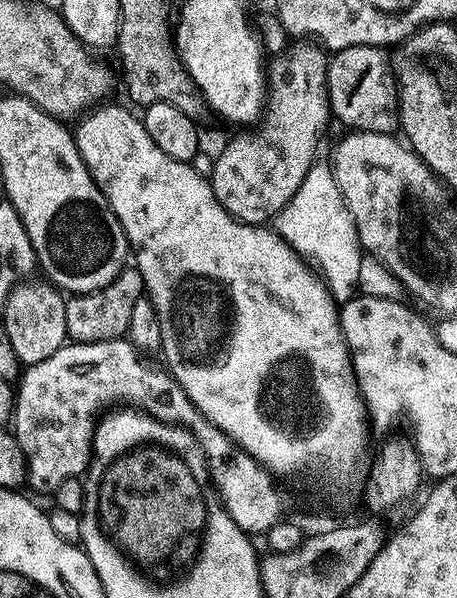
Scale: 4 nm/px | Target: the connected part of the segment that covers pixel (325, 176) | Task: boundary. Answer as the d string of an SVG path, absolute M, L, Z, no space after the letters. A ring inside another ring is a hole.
M322 157L315 159L297 193L293 193L291 200L274 216L274 223L279 238L317 272L336 304L342 305L355 298L365 252L359 245L355 222L335 180L334 166L328 160L326 163Z

